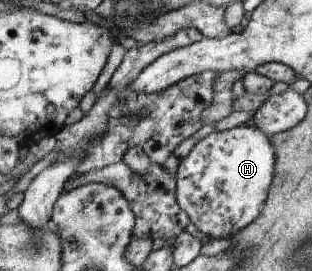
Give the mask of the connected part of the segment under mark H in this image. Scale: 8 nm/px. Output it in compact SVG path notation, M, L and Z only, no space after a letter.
M248 122L231 130L214 132L202 138L191 150L188 157L180 161L177 176L177 200L180 207L188 213L191 223L202 235L209 238L224 239L236 235L242 227L256 221L264 209L274 179L276 155L271 138L254 123Z

